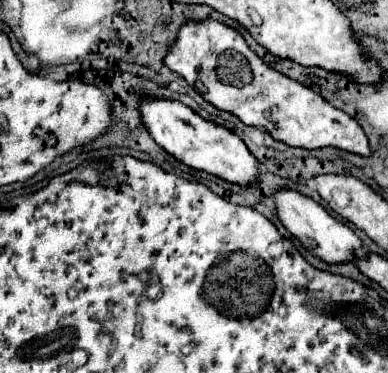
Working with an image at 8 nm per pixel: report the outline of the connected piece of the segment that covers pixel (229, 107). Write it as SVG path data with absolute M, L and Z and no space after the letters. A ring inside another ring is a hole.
M186 20L174 44L164 56L164 64L180 74L190 86L200 80L204 84L204 100L218 110L238 116L246 126L264 128L272 138L300 148L340 148L360 156L370 156L368 140L360 124L334 108L314 90L290 80L288 76L266 66L258 58L244 38L216 20Z

